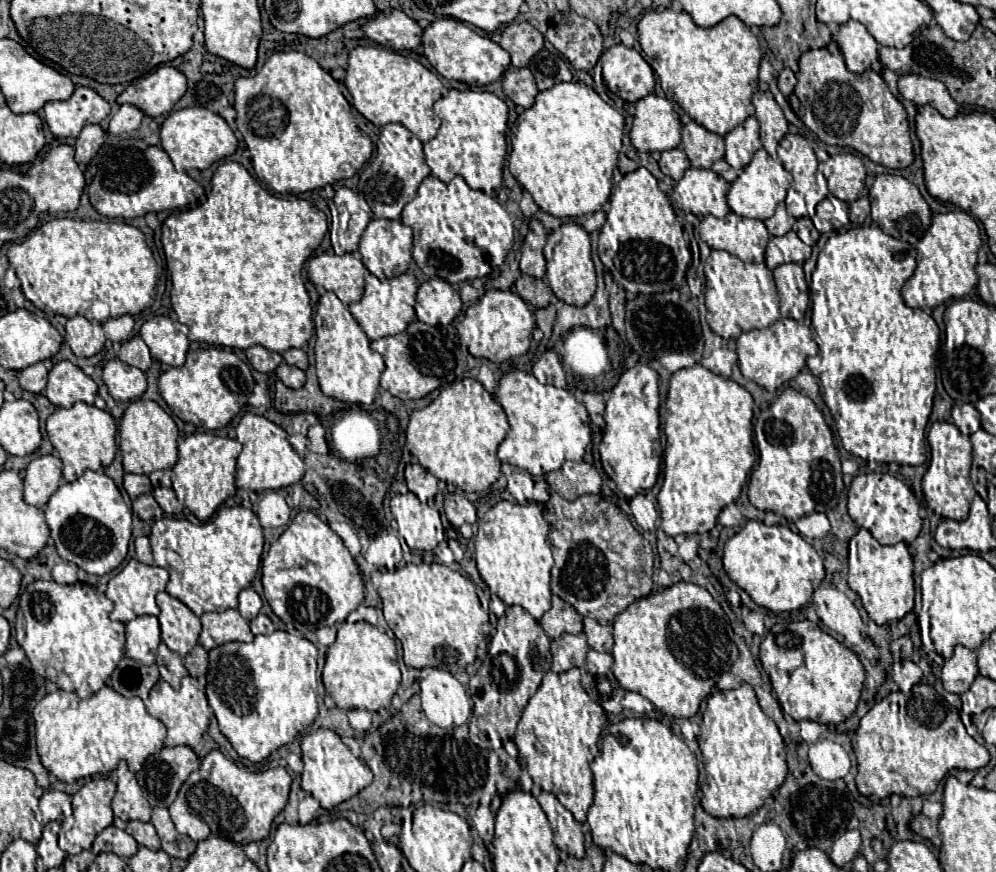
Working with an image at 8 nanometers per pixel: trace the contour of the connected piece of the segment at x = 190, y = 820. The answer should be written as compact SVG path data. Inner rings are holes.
M212 750L202 758L200 768L182 784L168 810L176 830L196 842L214 834L246 846L250 842L260 842L270 834L272 820L288 802L290 784L292 778L282 766L252 774L246 768L238 768L220 750Z

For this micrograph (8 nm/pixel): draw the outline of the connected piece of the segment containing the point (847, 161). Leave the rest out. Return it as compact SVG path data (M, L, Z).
M848 152L830 156L822 164L822 172L828 182L828 190L836 198L844 202L854 202L860 198L858 194L864 190L866 168L858 156Z

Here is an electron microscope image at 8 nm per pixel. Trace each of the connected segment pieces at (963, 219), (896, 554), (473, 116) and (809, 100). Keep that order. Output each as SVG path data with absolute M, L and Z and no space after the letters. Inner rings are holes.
M954 210L946 214L936 214L930 228L916 244L918 266L914 276L902 288L904 302L910 308L934 308L948 300L966 296L978 284L974 266L980 244L980 228L966 212Z
M860 528L848 545L848 584L862 598L868 616L876 624L888 624L902 620L914 608L914 576L912 556L904 542L894 546L882 546L874 536Z
M450 90L434 104L434 112L442 124L438 134L424 144L426 164L432 176L450 182L454 176L464 176L466 184L474 190L492 194L502 184L502 168L506 160L506 128L508 106L492 92L484 90Z
M828 48L808 50L800 56L800 70L798 70L798 84L794 94L802 104L802 122L824 142L830 146L848 146L856 152L868 156L872 162L882 164L886 168L906 168L914 160L912 142L910 142L910 128L906 120L904 106L892 96L886 82L876 70L864 70L862 74L850 72L844 64L842 54L832 54Z

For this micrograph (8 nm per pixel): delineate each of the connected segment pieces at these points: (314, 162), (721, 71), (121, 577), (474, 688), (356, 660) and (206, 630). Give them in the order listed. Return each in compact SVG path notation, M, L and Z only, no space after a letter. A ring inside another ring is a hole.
M274 52L266 64L262 66L262 70L256 74L256 76L240 76L236 80L236 88L234 88L234 94L236 94L236 102L234 102L234 108L238 112L236 116L236 126L238 126L238 132L242 134L248 150L250 150L250 158L252 158L252 166L254 166L254 172L256 176L268 186L272 188L274 192L282 194L282 196L296 196L296 194L302 194L302 192L308 192L308 190L316 190L316 188L322 188L326 184L332 184L336 180L344 180L344 178L352 178L354 172L372 156L372 140L370 136L365 134L358 128L356 124L356 118L352 116L350 112L350 104L348 100L342 96L342 90L340 90L340 84L330 76L330 72L326 72L316 60L312 60L310 56L302 54L302 52Z
M650 10L638 22L638 42L646 52L648 64L656 72L662 89L672 90L672 98L678 102L678 106L706 130L724 136L754 114L754 106L750 100L758 86L758 64L762 58L762 50L756 34L740 18L728 16L712 28L700 28L684 10Z
M130 560L110 582L108 582L108 590L106 596L114 602L114 610L110 614L112 620L118 622L130 622L132 618L144 616L144 614L152 614L158 616L160 610L156 606L156 594L162 592L168 584L168 570L158 568L158 566L146 566L138 560Z
M508 606L504 616L498 618L496 636L490 642L488 658L470 678L470 696L474 702L474 716L470 720L470 740L480 748L492 748L492 752L503 747L506 738L514 736L516 724L528 698L538 690L544 672L550 670L550 640L542 626L520 606ZM494 724L500 726L500 734Z
M368 622L340 624L336 642L326 652L326 666L322 670L322 683L342 710L380 710L390 708L390 700L400 684L400 668L396 660L396 642L380 628Z
M224 610L224 612L210 612L202 614L202 634L200 644L204 650L212 650L226 642L252 642L254 634L250 632L248 620L240 616L238 610Z

